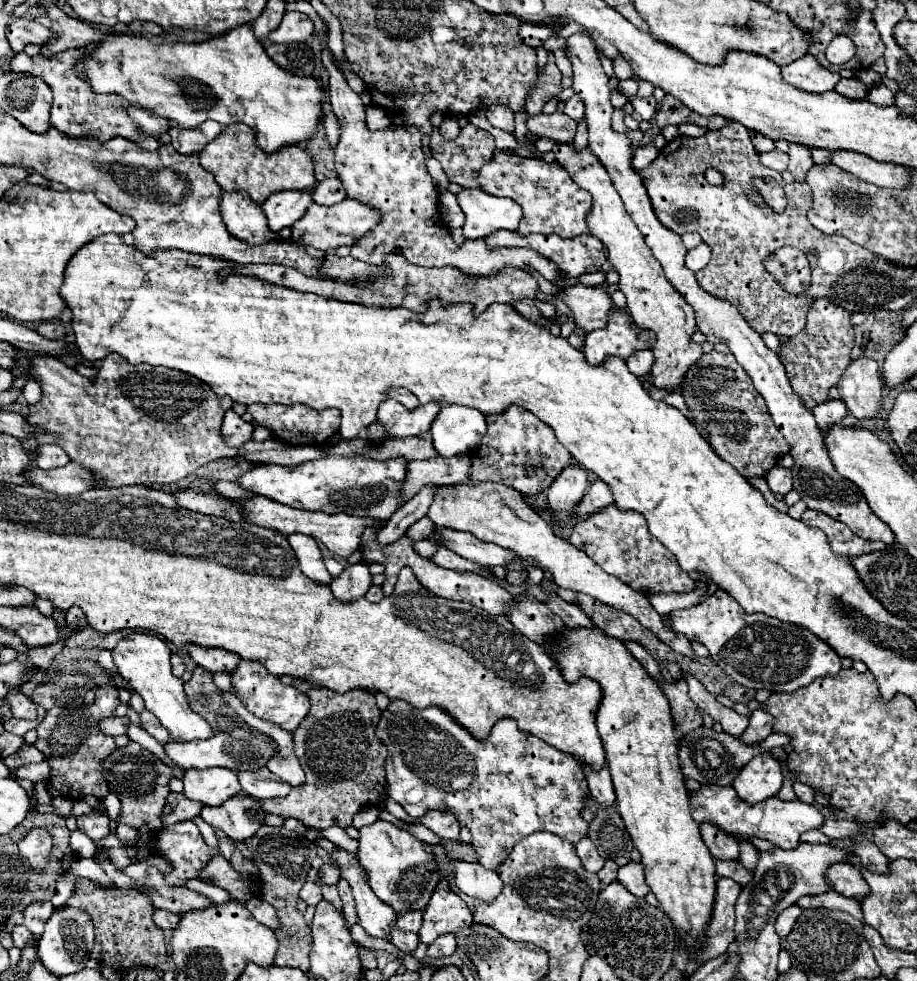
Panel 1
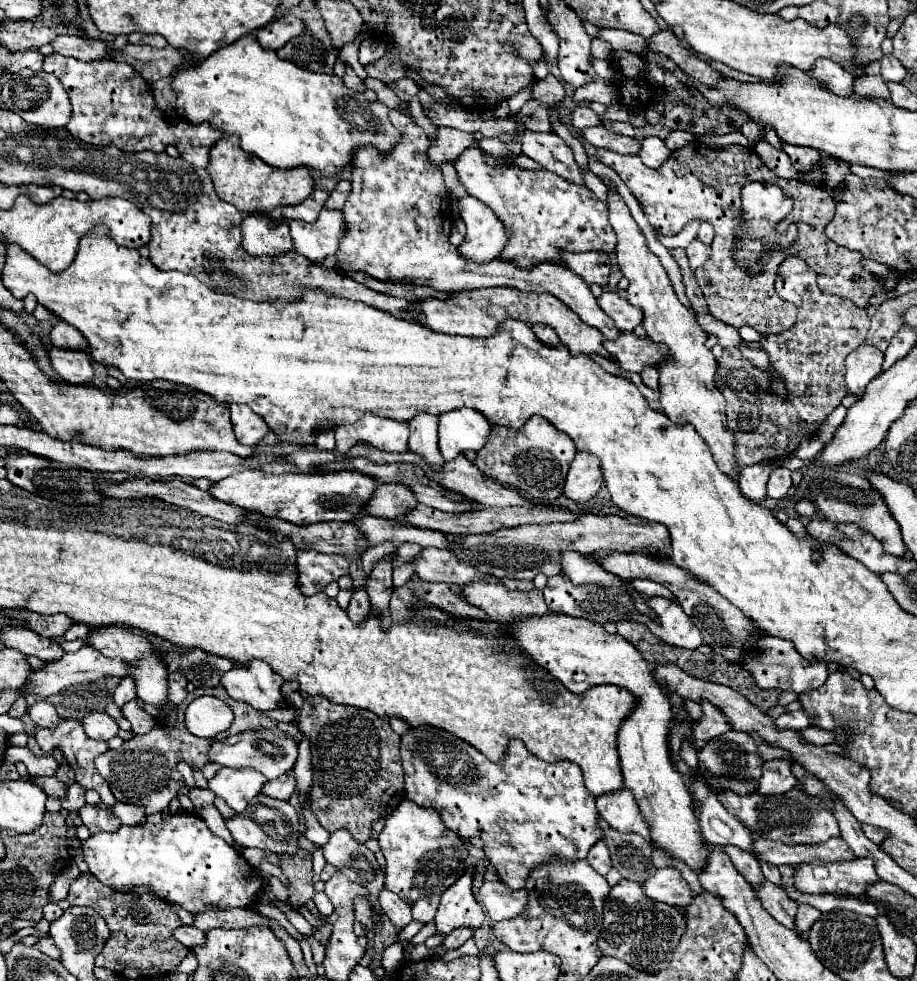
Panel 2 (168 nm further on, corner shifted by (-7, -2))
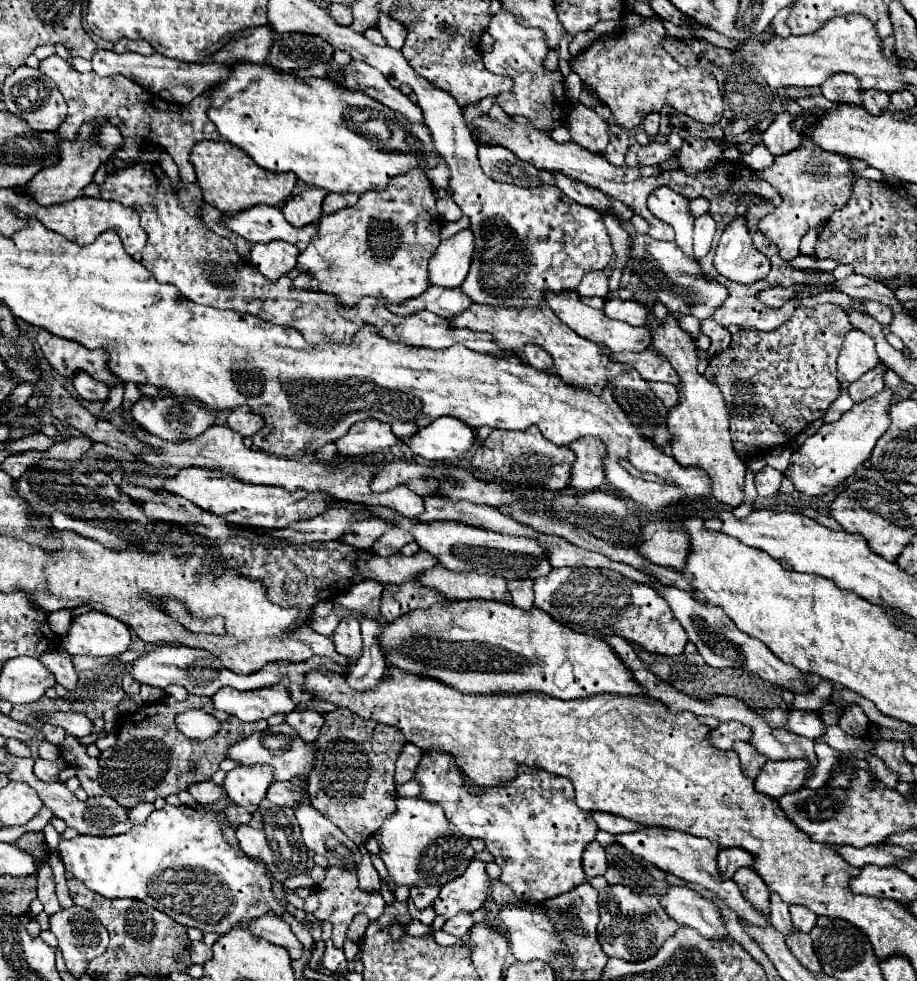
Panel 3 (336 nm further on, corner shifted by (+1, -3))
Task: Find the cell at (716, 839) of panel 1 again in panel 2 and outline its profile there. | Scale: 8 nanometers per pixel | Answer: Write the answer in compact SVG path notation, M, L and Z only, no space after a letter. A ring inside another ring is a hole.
M725 845L723 851L729 855L729 859L733 861L735 869L737 869L751 885L763 883L765 877L763 877L761 869L759 869L759 863L757 863L757 859L755 859L749 851L743 851L743 849L733 847L733 845Z

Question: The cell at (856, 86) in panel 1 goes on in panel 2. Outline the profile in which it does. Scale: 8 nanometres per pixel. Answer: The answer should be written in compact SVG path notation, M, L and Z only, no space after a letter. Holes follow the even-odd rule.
M861 75L853 81L853 93L859 97L871 97L871 99L887 99L887 83L881 75Z

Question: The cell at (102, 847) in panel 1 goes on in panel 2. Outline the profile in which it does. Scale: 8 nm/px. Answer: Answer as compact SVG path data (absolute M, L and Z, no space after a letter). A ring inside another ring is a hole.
M175 813L165 817L161 823L141 823L133 827L119 827L113 833L95 833L85 843L85 861L89 871L105 885L117 891L129 891L135 885L151 885L151 893L167 899L171 903L179 903L189 913L197 913L207 905L215 907L249 907L257 901L261 893L261 875L241 857L233 847L229 847L221 837L213 835L201 817L193 813Z

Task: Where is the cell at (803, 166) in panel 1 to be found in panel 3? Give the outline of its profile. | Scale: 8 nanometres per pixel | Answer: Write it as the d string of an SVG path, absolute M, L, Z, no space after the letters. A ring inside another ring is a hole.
M783 112L779 114L773 124L763 132L763 142L767 146L767 150L773 154L773 156L779 156L779 154L785 154L785 152L791 152L799 146L799 140L801 140L801 132L797 128L793 128L793 116L789 112Z

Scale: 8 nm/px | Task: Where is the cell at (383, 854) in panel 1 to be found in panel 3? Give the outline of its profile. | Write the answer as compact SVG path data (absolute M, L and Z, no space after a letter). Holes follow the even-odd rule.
M397 798L397 810L387 816L383 826L375 832L375 840L381 848L381 860L385 862L389 876L395 884L405 886L431 886L447 884L467 870L467 864L473 860L475 850L469 844L469 838L463 836L443 814L441 806L415 798Z

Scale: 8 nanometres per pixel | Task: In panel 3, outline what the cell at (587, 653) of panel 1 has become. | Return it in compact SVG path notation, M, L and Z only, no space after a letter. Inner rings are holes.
M463 600L451 602L451 608L427 608L411 612L411 616L399 616L395 624L383 624L377 636L385 662L391 668L403 668L403 672L415 672L415 676L431 676L443 684L467 694L523 694L541 692L561 700L575 700L595 694L645 694L631 678L611 646L605 640L573 632L571 628L557 624L547 612L539 608L521 610L503 602L489 600Z

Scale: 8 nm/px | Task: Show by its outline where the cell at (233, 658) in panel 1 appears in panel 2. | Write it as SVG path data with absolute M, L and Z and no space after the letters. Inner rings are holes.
M253 659L247 665L233 663L233 669L221 679L221 685L233 699L245 701L257 711L275 709L277 703L283 701L281 683L283 679L279 679L267 663Z

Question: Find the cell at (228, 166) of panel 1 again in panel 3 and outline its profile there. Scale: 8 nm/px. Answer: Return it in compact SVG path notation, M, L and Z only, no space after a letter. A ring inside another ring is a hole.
M197 142L191 150L191 164L197 174L197 184L203 190L203 200L221 212L241 212L253 204L277 206L291 194L297 180L293 172L267 172L229 142Z

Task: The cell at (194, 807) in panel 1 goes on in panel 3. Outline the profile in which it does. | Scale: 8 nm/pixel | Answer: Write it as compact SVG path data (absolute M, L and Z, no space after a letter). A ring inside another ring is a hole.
M201 782L201 784L189 786L189 794L191 794L199 804L215 804L217 800L221 800L221 798L225 796L225 788L223 788L223 784Z

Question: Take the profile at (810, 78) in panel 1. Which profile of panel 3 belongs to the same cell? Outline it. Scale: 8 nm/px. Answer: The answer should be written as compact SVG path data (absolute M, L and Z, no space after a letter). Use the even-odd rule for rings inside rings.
M833 74L831 80L827 80L821 86L821 94L829 98L831 102L845 102L853 106L861 106L861 86L851 74Z

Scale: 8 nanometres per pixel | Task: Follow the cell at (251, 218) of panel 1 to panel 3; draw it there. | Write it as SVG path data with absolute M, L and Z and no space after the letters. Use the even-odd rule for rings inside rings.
M287 242L253 244L251 248L251 264L273 282L295 268L297 256L299 250Z

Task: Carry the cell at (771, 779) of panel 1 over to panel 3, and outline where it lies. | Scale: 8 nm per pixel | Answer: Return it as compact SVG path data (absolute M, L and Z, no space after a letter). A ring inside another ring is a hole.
M767 760L755 778L755 790L777 800L787 792L797 792L803 788L809 774L811 764L807 760Z

